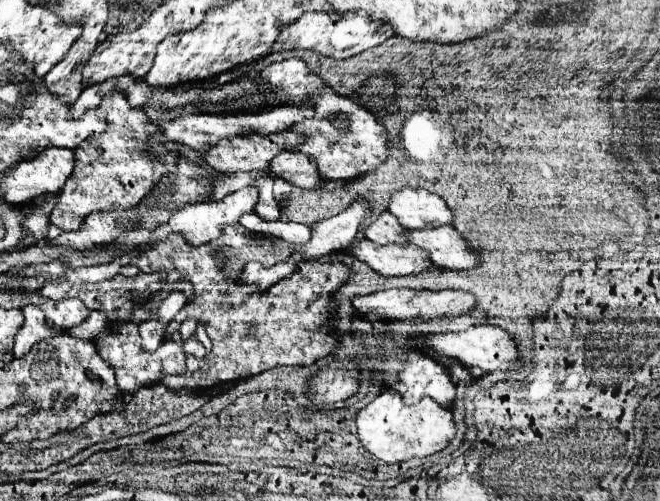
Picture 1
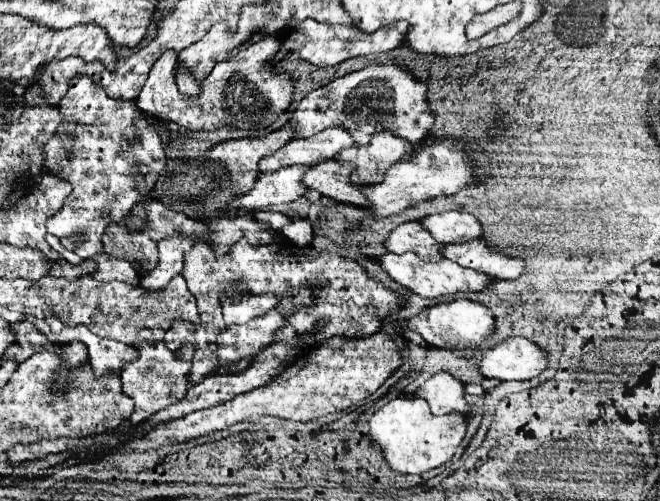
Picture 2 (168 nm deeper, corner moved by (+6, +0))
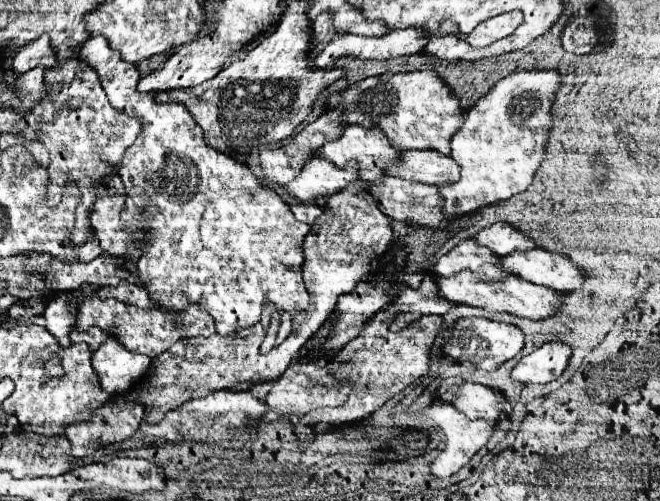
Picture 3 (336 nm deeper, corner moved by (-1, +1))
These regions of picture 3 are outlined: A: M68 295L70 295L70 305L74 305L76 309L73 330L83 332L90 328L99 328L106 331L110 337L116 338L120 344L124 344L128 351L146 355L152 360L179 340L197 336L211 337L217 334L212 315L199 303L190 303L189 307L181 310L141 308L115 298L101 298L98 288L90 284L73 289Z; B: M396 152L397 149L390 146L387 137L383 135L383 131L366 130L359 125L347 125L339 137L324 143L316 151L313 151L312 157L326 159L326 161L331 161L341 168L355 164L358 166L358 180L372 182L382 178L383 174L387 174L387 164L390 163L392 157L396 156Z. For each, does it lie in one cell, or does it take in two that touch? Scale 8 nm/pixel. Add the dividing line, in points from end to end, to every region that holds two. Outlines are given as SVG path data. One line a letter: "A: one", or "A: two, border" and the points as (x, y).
A: one
B: one

